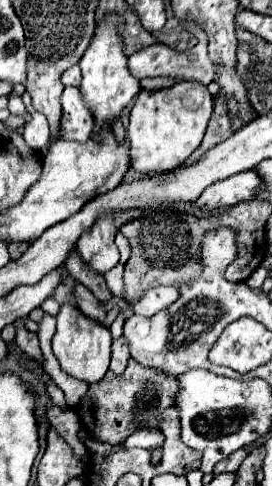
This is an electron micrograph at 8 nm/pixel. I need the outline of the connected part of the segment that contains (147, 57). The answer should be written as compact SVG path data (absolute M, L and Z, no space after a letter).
M185 20L181 24L198 39L195 49L178 53L168 48L167 45L160 43L143 48L139 50L139 53L131 55L129 61L127 61L127 69L131 71L131 75L135 75L135 79L143 79L143 77L173 77L177 81L197 81L197 83L203 83L203 85L209 85L215 79L217 67L207 57L207 34L193 20Z

